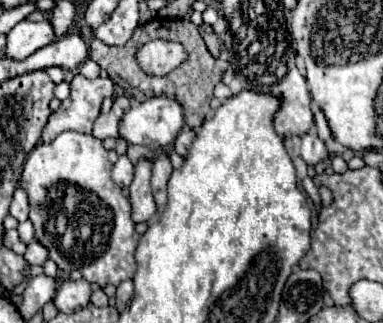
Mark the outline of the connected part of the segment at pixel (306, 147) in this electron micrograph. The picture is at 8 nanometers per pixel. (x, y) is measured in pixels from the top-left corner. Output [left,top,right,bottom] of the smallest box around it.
[300,128,330,166]

